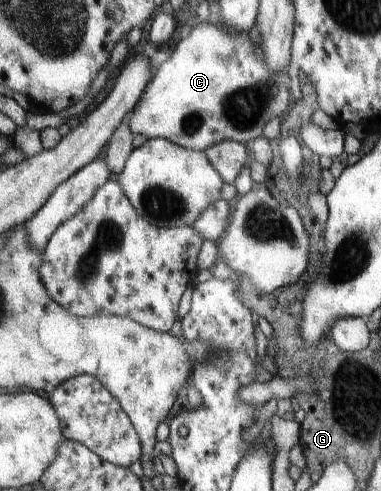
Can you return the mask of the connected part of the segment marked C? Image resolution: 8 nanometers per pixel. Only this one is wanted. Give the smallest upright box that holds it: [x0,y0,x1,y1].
[130,18,295,151]

